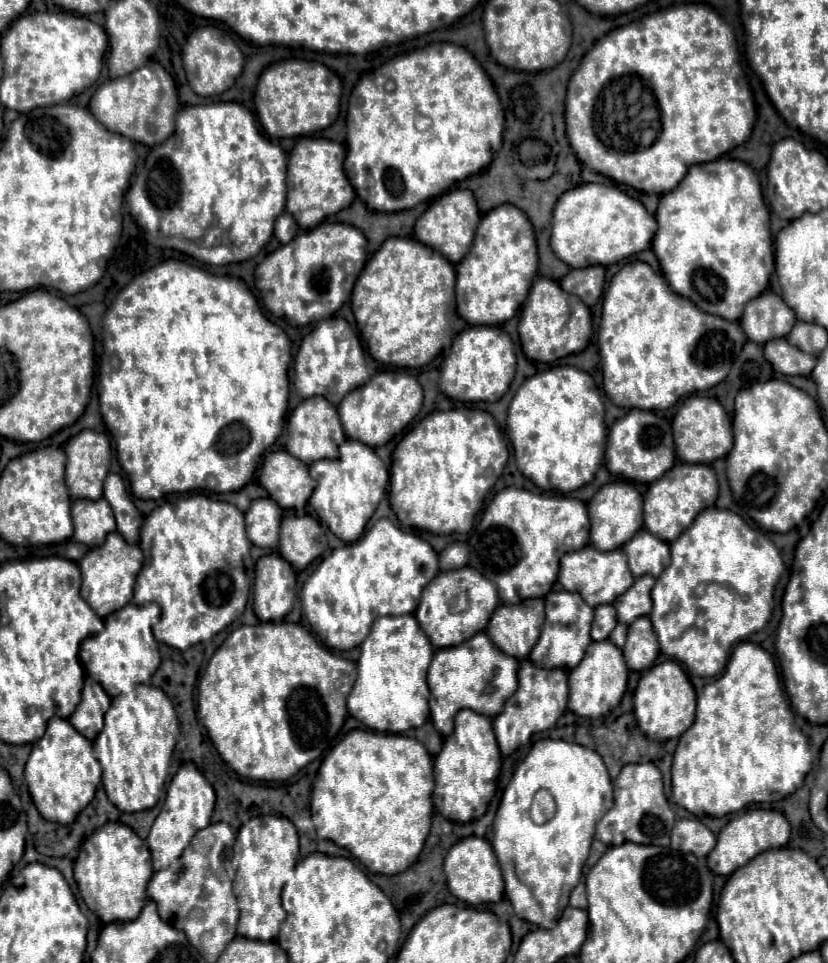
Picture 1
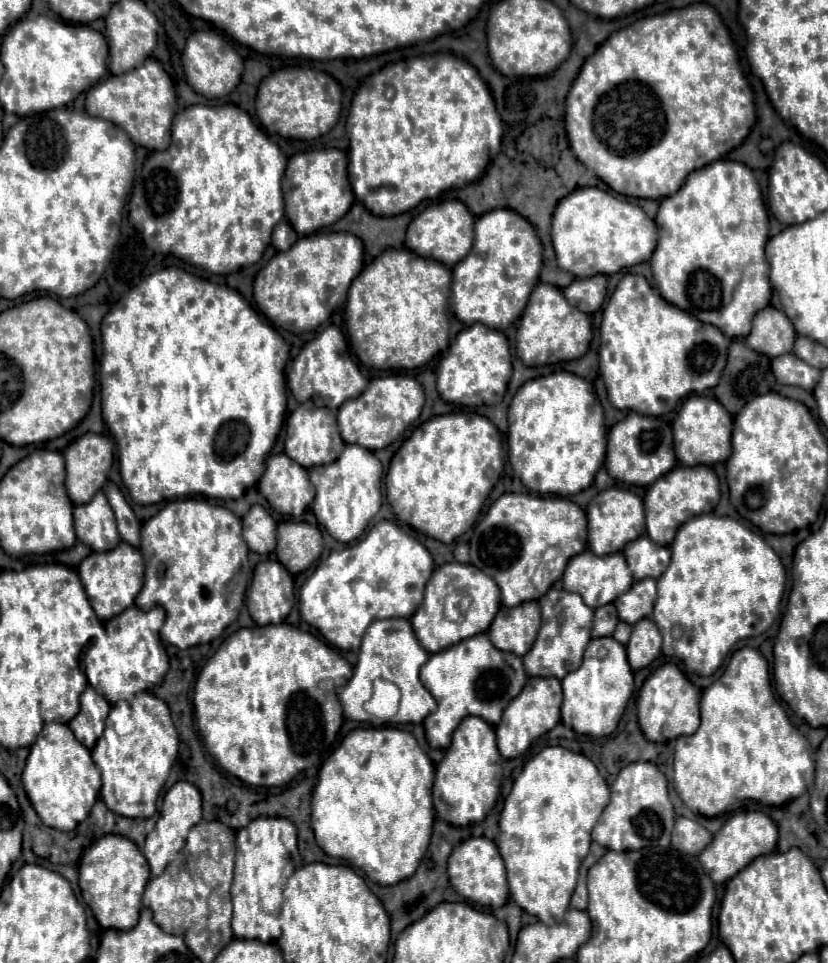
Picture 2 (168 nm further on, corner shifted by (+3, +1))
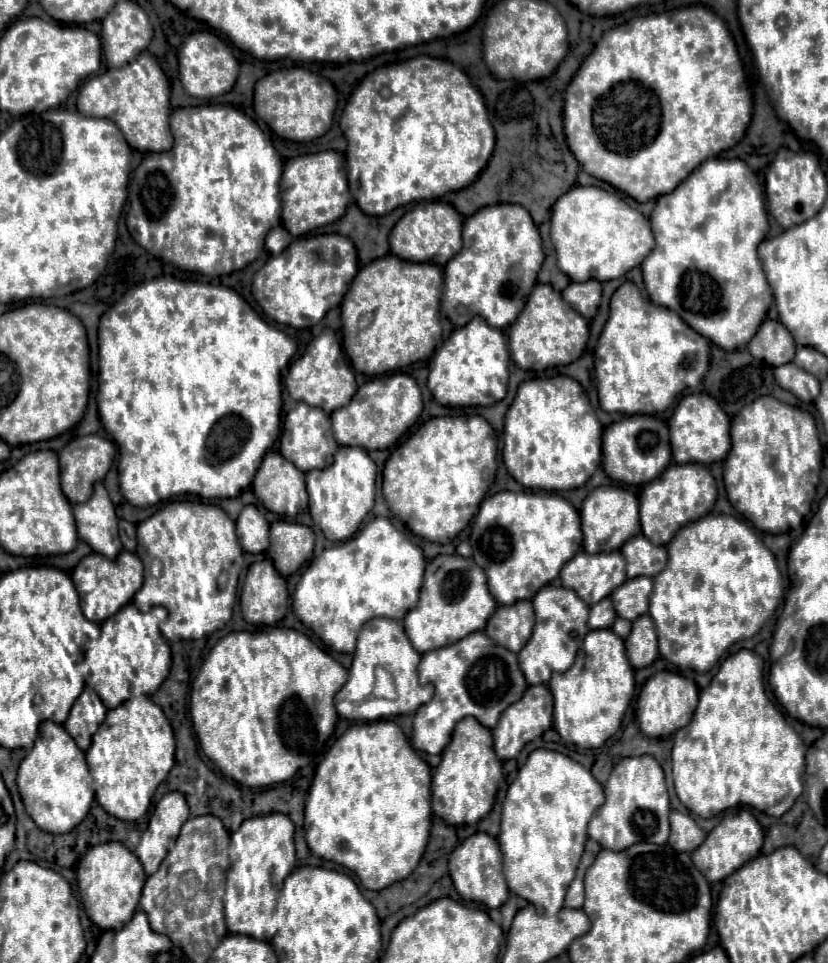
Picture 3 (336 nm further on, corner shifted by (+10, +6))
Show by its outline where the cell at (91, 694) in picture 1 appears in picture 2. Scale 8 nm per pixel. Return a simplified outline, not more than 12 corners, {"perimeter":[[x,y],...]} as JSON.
{"perimeter":[[88,685],[78,715],[68,723],[92,749],[102,735],[110,703]]}

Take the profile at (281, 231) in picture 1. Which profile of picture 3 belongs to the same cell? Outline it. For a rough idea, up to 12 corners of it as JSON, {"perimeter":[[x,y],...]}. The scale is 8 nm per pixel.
{"perimeter":[[275,226],[265,240],[271,254],[281,254],[293,236]]}

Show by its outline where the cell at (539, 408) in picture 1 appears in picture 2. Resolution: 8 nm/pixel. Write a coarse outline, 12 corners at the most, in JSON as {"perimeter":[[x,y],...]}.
{"perimeter":[[568,371],[508,407],[508,459],[540,495],[586,489],[604,463],[594,387]]}

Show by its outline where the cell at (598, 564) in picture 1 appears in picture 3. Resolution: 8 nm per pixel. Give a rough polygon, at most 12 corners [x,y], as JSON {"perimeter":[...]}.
{"perimeter":[[581,550],[561,568],[565,588],[593,606],[627,580],[619,550]]}

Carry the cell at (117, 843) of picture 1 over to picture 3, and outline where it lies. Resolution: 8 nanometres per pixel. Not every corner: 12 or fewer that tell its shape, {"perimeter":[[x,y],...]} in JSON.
{"perimeter":[[121,842],[77,864],[81,902],[101,930],[121,930],[147,874]]}

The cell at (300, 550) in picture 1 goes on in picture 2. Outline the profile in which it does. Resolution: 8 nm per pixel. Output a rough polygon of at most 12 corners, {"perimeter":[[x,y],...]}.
{"perimeter":[[310,523],[278,525],[278,561],[292,575],[322,553]]}

